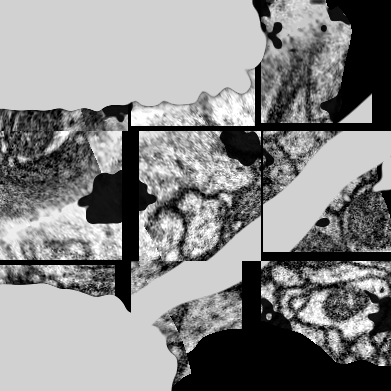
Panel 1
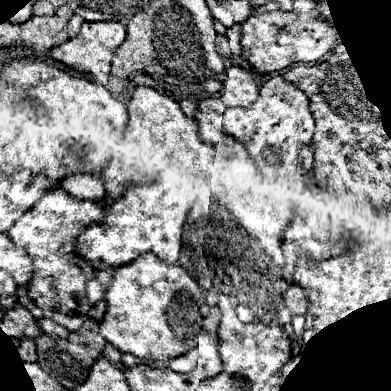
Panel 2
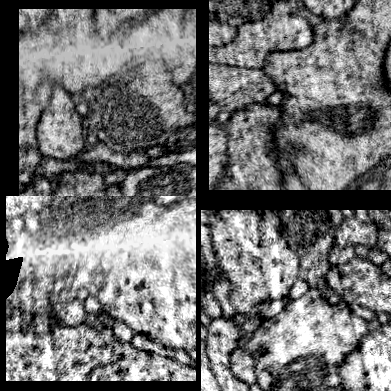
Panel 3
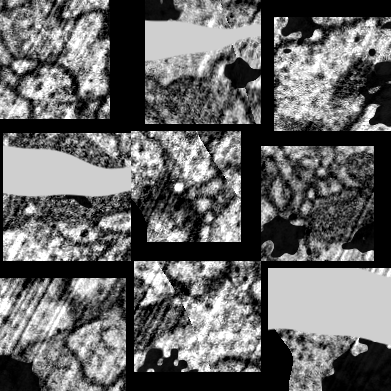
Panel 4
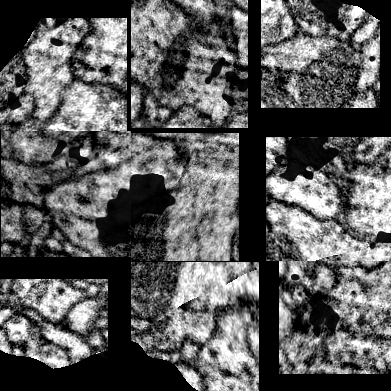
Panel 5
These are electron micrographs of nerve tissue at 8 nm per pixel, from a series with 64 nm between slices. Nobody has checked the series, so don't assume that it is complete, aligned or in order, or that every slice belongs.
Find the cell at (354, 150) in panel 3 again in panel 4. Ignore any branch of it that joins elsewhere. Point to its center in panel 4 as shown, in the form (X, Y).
(326, 85)

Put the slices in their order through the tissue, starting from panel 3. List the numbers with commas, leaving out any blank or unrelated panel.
3, 2, 1, 5, 4

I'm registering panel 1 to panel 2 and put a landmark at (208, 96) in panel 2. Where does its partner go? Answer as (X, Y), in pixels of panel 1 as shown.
(227, 219)

